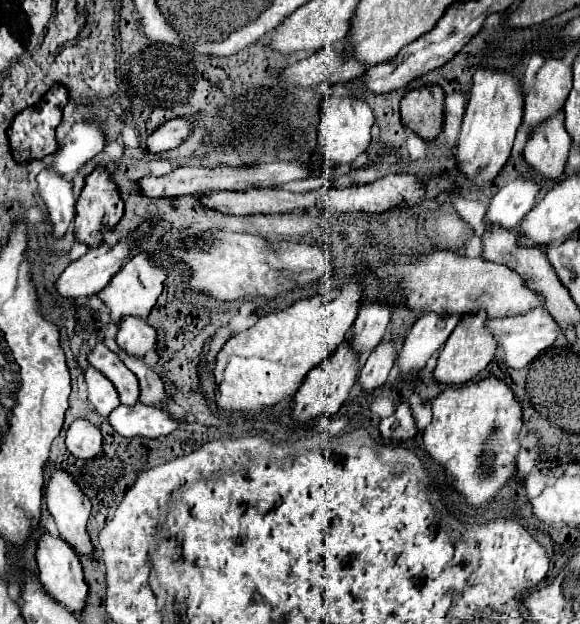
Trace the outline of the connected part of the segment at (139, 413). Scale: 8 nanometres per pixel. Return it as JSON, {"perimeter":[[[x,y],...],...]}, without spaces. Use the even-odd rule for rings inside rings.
{"perimeter":[[[136,403],[132,407],[120,405],[110,413],[108,421],[122,437],[160,437],[170,435],[174,429],[180,427],[180,423],[172,419],[168,411],[158,405],[144,403]]]}

